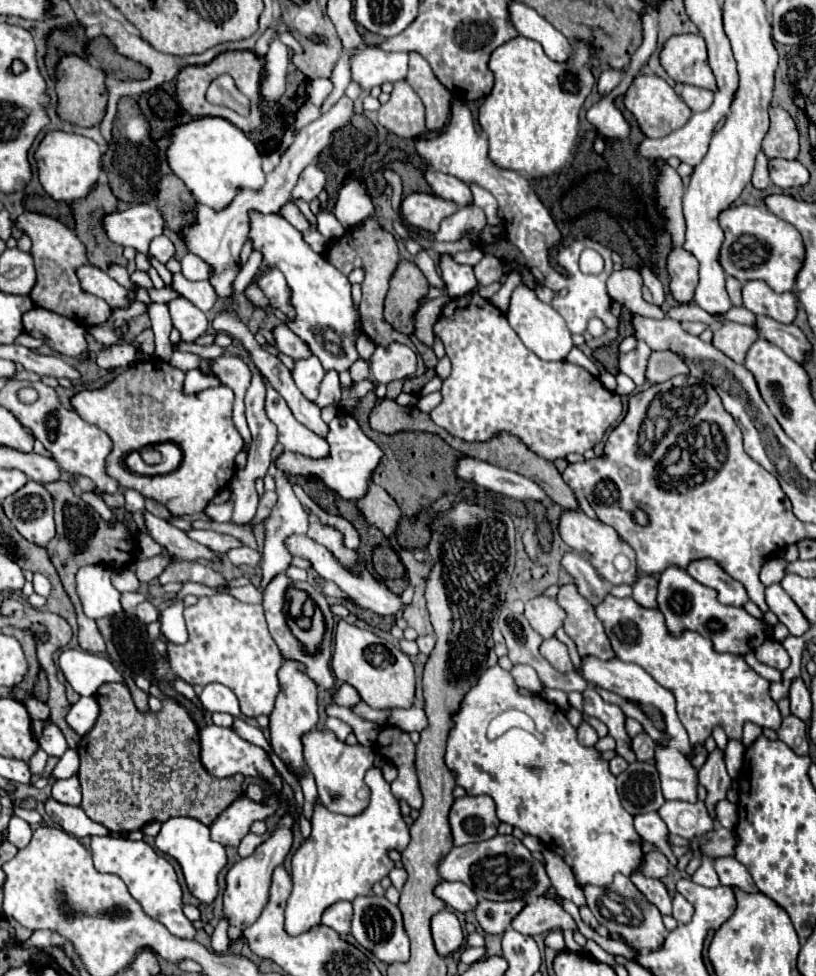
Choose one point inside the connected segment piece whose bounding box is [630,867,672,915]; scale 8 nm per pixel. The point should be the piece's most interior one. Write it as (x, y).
(653, 889)

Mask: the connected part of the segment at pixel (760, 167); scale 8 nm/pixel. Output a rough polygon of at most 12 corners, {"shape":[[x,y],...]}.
{"shape":[[764,151],[756,157],[752,185],[766,189],[768,177],[768,157]]}

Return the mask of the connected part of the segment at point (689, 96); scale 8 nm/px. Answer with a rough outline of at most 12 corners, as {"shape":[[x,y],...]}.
{"shape":[[682,85],[682,101],[696,113],[712,105],[714,93]]}

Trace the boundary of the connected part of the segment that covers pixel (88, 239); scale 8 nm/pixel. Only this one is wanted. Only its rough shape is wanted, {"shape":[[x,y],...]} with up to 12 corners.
{"shape":[[106,181],[70,203],[76,237],[88,263],[126,265],[122,247],[108,241],[100,219],[118,199]]}

